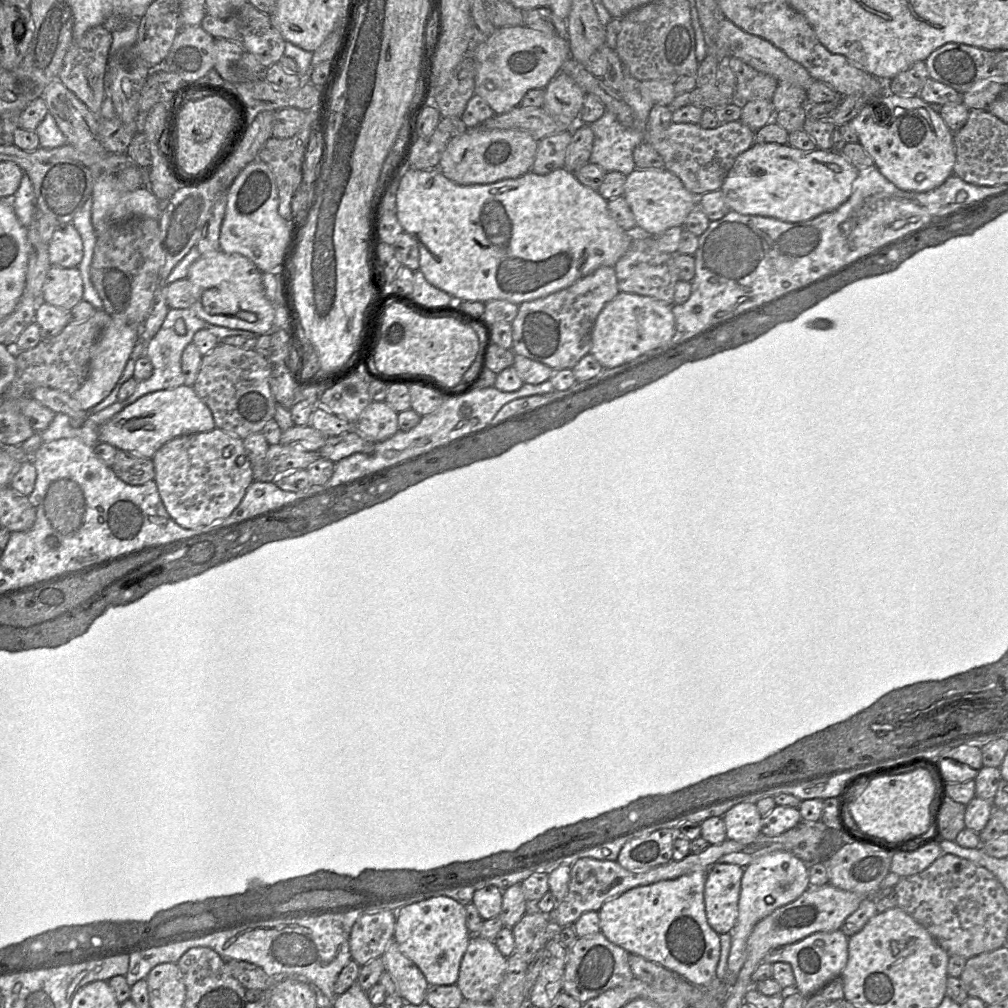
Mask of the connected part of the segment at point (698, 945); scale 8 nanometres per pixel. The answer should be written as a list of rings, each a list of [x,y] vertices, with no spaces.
[[[695,871],[675,879],[632,888],[607,900],[600,910],[600,932],[629,954],[658,963],[697,985],[709,985],[716,976],[720,957],[720,935],[707,922],[704,886],[709,871]]]

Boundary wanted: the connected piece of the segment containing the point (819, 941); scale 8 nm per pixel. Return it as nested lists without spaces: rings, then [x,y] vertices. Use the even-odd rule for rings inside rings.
[[[840,929],[813,933],[798,942],[770,951],[762,959],[762,963],[789,963],[795,977],[795,988],[804,997],[810,997],[820,993],[820,990],[834,979],[840,978],[848,960],[848,941],[849,937]]]

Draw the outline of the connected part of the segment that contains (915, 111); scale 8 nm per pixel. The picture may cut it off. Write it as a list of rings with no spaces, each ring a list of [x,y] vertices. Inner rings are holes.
[[[887,92],[878,99],[869,100],[848,123],[855,130],[858,143],[872,158],[873,165],[900,190],[931,191],[953,175],[953,132],[940,114],[933,111],[918,95],[906,97]]]

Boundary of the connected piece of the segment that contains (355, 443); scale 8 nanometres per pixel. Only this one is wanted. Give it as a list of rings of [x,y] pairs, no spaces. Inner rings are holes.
[[[351,429],[339,436],[327,437],[324,446],[317,452],[320,457],[336,463],[355,453],[371,453],[374,444],[364,439],[355,429]]]

